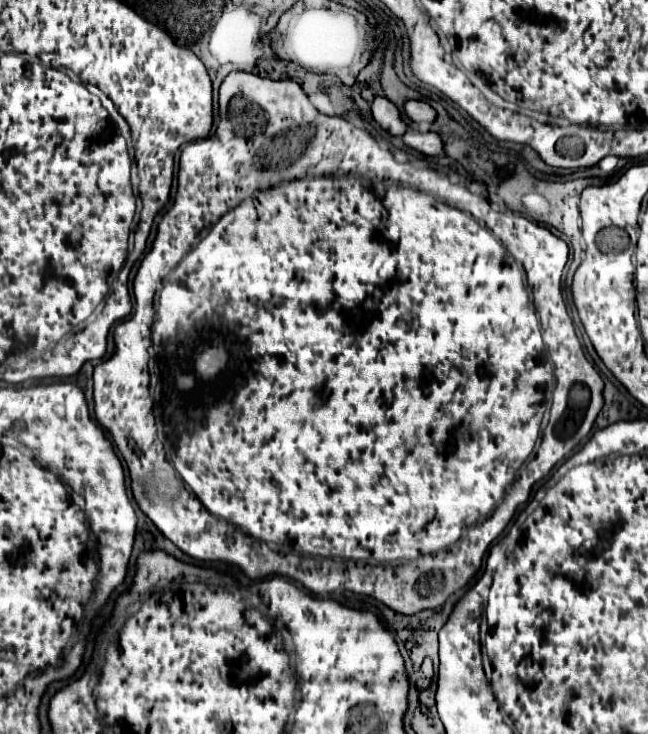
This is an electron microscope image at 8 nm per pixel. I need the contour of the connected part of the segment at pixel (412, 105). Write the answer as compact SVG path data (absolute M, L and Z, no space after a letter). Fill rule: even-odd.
M409 101L409 105L403 103L403 111L411 121L433 121L435 119L435 109L431 109L427 103L423 101Z

